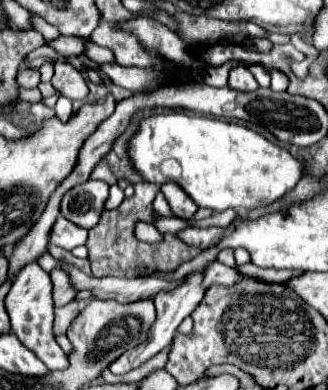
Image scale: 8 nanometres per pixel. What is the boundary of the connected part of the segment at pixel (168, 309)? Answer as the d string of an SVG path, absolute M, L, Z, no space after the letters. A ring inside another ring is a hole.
M192 272L192 274L188 274L188 280L186 280L180 288L176 288L176 290L172 290L172 292L160 292L160 296L154 298L156 324L152 326L152 330L150 330L150 334L148 334L148 340L146 340L144 344L136 346L136 348L124 352L114 364L110 364L110 372L114 372L114 374L126 374L126 372L138 368L140 364L144 364L146 360L150 360L154 354L158 354L158 352L160 352L162 348L166 348L168 344L172 344L172 336L176 334L178 324L180 324L186 316L190 316L190 314L196 310L196 304L200 304L202 298L204 298L204 290L202 290L202 286L200 286L200 276L202 276L202 272Z

